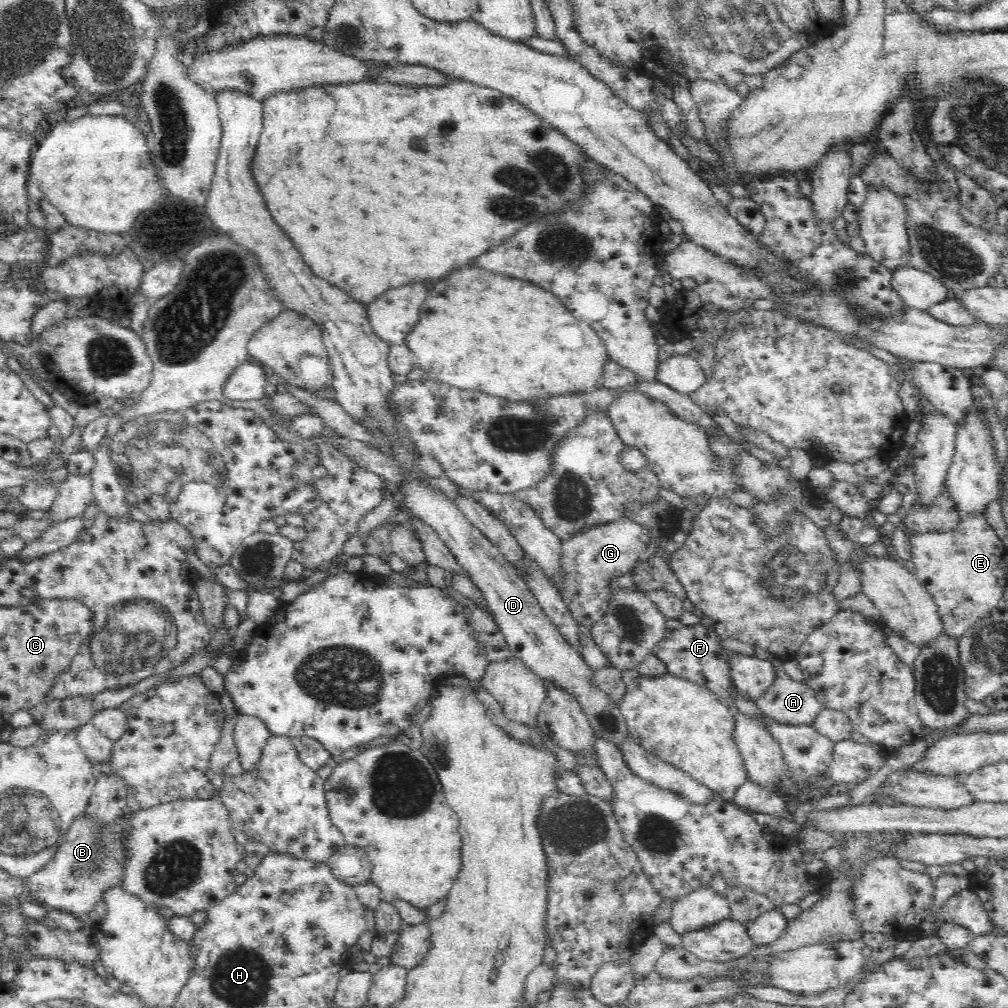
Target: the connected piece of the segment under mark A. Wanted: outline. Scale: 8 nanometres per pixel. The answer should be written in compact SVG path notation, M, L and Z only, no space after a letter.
M775 669L772 684L756 702L778 724L789 725L810 725L823 707L814 690L804 680L792 680L787 673L778 669Z

